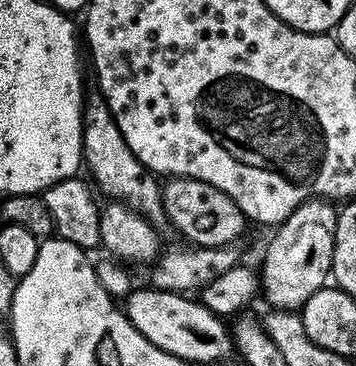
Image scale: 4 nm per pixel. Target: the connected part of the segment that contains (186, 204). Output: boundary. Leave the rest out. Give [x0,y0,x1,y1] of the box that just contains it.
[163,177,245,249]

